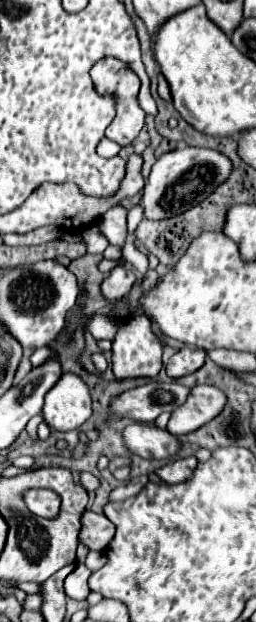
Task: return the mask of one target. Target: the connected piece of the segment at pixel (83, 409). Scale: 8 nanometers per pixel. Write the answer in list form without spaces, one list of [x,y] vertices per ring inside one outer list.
[[[64,373],[46,395],[42,415],[50,429],[62,433],[80,429],[92,417],[92,399],[86,383],[78,375]]]

